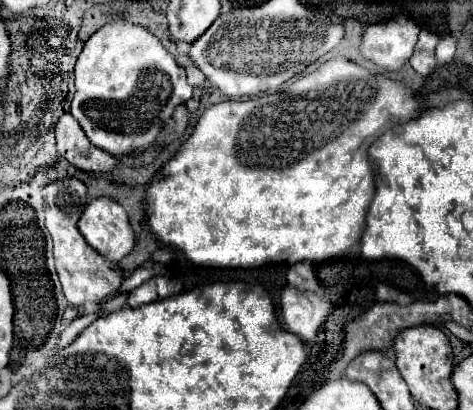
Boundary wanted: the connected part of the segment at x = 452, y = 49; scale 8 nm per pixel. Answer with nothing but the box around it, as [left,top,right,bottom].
[435,35,457,63]

